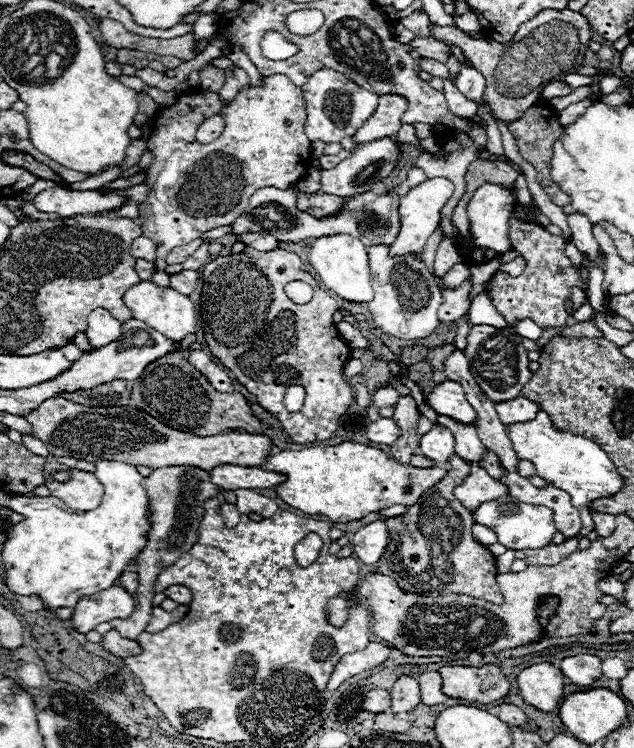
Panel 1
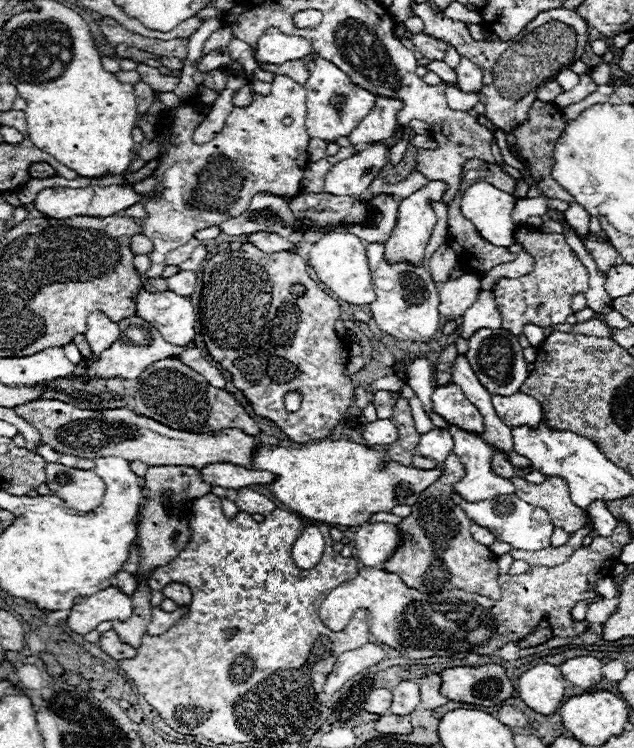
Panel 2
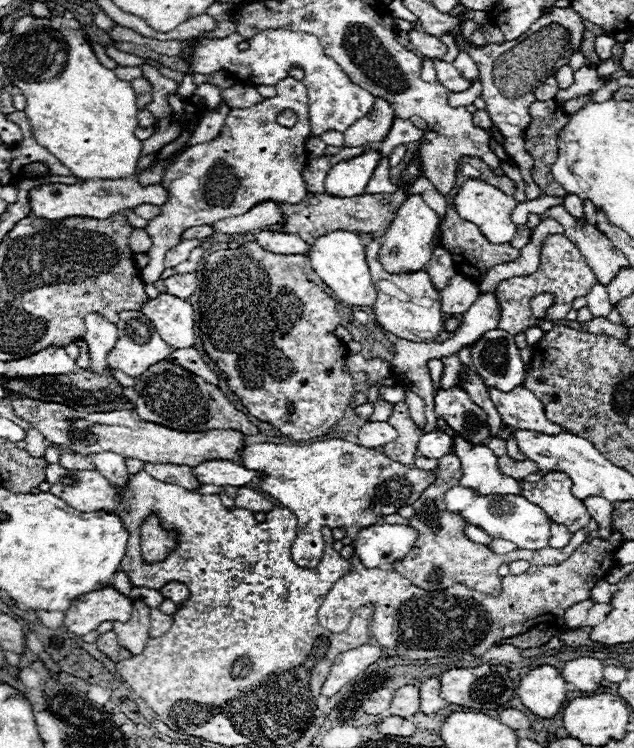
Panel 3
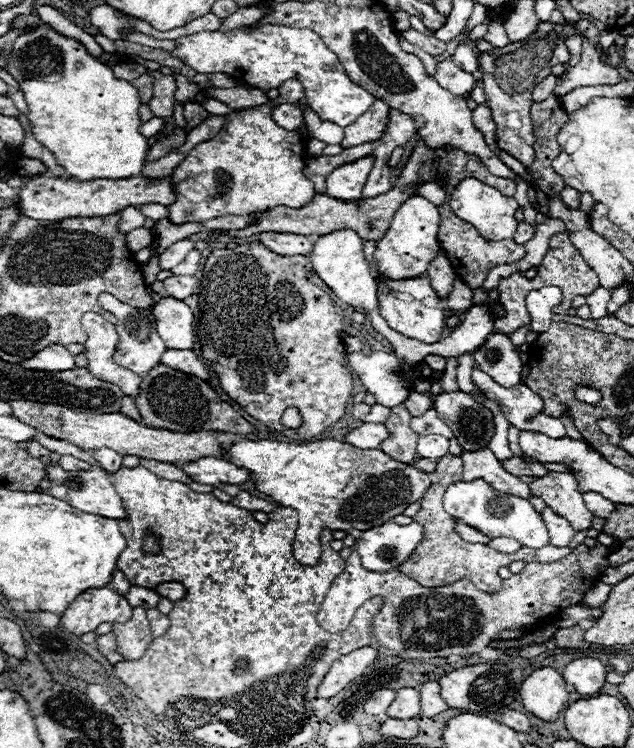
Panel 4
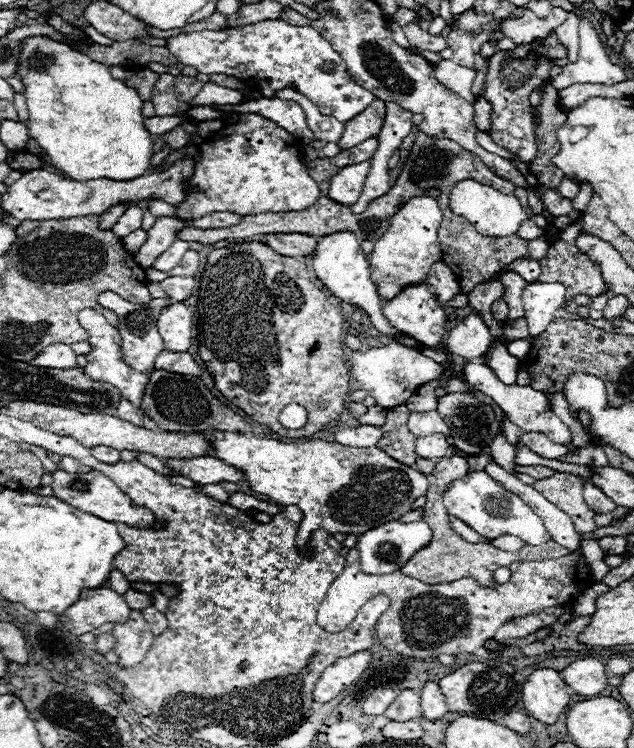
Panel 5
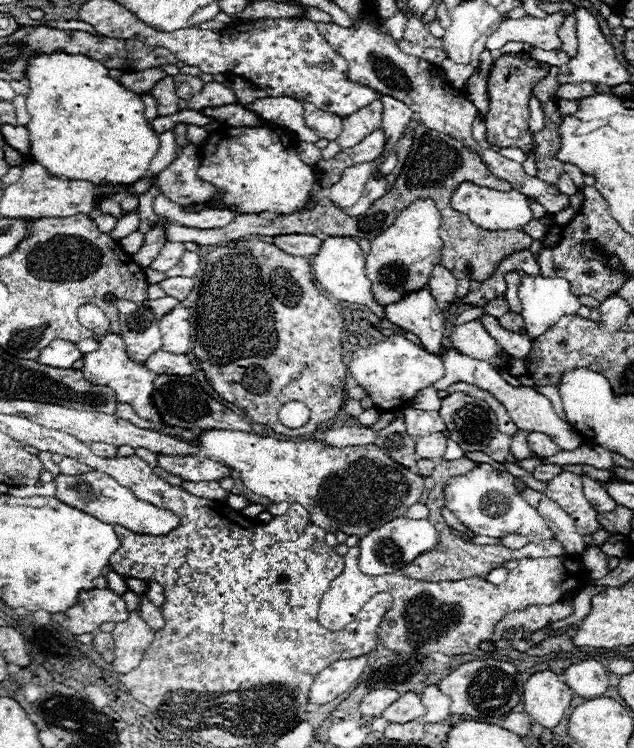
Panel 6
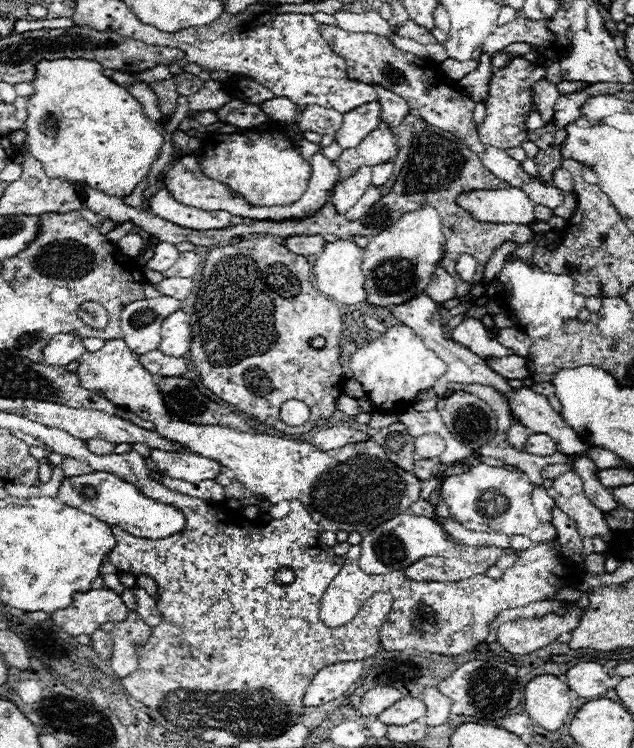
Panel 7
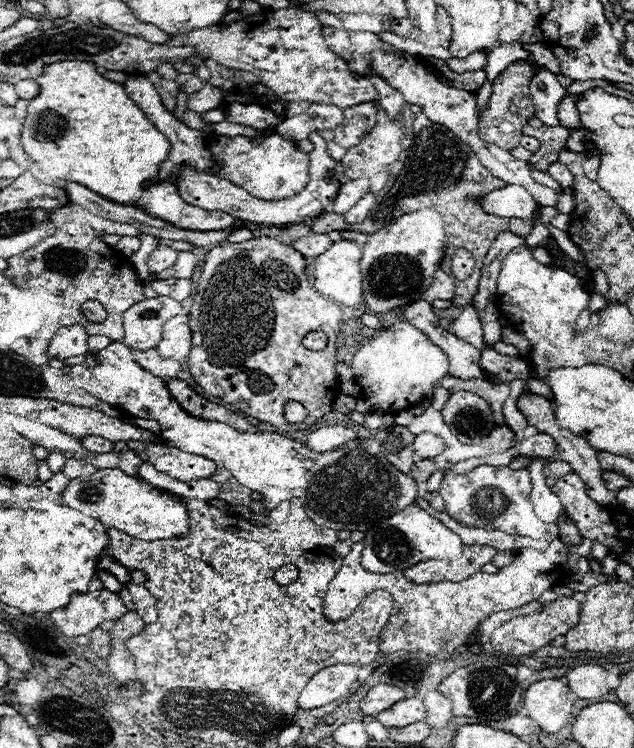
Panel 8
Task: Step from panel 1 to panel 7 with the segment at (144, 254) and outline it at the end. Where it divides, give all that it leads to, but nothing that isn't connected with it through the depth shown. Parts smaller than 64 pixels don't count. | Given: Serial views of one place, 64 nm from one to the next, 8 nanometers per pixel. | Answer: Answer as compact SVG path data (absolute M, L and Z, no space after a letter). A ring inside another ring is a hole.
M138 233L127 234L116 243L122 253L130 257L136 257L140 254L142 244L144 244L144 242L142 242L142 238L138 236Z

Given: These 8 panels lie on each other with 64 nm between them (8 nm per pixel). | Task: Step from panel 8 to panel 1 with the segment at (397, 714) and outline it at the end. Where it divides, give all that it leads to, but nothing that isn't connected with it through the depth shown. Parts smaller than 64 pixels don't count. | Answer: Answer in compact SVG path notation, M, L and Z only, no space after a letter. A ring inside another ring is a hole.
M400 676L392 690L390 690L390 698L392 698L392 706L390 712L410 712L420 704L420 688L418 688L418 680L412 676Z

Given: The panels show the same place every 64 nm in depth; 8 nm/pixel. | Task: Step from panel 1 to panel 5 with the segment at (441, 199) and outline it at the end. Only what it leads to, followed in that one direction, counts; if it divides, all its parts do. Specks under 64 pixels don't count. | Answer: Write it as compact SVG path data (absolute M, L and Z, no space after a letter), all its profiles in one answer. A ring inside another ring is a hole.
M416 196L394 214L390 228L380 240L376 240L374 252L370 254L370 266L374 268L370 276L376 282L382 300L394 298L406 284L418 284L426 280L430 266L442 258L438 240L440 222L442 212L438 208L438 202L430 196Z

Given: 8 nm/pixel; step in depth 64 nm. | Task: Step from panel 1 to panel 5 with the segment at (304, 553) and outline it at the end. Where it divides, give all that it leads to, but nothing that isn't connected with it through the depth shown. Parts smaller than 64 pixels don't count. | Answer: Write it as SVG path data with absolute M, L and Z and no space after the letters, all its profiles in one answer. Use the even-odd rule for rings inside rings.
M224 432L222 440L212 436L212 444L212 456L242 470L252 490L266 494L276 504L294 504L302 510L304 518L296 536L300 552L306 552L312 532L320 528L364 534L378 524L398 520L430 486L422 472L392 460L380 448L352 448L328 440L286 444L240 432Z

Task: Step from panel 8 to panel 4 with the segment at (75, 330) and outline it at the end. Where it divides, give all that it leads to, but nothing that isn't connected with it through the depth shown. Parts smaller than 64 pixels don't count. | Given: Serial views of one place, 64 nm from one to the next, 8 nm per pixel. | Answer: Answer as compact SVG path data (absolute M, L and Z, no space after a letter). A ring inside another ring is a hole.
M52 344L40 350L32 358L24 360L20 366L28 370L38 370L38 372L64 372L64 370L76 368L74 356L64 346L58 346L58 344Z

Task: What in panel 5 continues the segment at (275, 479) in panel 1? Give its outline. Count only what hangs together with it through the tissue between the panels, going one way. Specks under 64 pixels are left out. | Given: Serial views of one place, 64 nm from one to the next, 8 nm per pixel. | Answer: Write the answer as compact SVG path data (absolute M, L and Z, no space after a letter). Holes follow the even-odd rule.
M202 456L202 458L186 458L186 460L166 460L166 466L180 472L182 476L192 476L194 470L196 470L196 478L190 478L194 480L196 484L220 484L220 482L240 482L244 476L238 468L234 466L228 466L224 464L222 460L214 458L214 456Z

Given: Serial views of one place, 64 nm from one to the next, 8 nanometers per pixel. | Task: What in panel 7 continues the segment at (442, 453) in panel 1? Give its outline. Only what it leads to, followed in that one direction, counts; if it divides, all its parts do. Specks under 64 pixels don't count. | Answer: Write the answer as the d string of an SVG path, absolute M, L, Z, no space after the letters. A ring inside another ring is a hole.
M424 434L416 438L414 450L418 454L418 458L430 458L436 460L442 452L444 452L444 440L436 434Z

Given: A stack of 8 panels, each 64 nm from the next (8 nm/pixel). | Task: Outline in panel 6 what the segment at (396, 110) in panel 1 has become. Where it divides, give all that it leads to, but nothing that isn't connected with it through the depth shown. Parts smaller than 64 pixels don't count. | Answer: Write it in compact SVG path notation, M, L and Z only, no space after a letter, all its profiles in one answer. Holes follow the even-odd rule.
M374 100L372 104L360 108L358 112L344 118L344 130L336 138L336 144L340 148L352 148L364 140L364 136L370 136L376 128L382 124L382 102Z

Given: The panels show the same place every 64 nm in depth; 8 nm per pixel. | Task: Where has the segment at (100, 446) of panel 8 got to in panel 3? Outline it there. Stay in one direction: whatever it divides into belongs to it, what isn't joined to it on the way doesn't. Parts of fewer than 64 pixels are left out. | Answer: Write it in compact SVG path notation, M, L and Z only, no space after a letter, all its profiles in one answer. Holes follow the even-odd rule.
M102 452L102 454L94 454L92 462L96 466L96 470L114 486L114 488L122 488L128 482L128 470L126 470L126 460L122 456L116 456L114 452Z

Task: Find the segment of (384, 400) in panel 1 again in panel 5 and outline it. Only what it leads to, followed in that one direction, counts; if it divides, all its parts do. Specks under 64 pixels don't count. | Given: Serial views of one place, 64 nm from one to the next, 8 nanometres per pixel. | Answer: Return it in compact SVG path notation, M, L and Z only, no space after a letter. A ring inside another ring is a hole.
M370 406L370 408L368 408L368 412L366 412L366 414L362 414L358 420L360 420L360 424L374 424L374 426L382 426L382 424L386 422L386 412L388 412L388 410L384 410L384 408L380 408L380 406Z

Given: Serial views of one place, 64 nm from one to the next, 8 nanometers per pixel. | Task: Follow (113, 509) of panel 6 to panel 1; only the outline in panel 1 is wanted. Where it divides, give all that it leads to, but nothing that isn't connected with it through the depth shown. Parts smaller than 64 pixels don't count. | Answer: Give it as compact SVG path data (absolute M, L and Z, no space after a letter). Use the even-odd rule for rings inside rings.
M46 462L44 480L50 496L60 498L68 508L74 510L96 508L104 494L104 486L92 472L74 470L58 462Z

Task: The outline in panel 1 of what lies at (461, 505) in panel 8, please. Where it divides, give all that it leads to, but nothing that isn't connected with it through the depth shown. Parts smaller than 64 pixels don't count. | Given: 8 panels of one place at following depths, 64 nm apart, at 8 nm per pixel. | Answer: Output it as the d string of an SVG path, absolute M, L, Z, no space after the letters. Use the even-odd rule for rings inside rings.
M502 496L492 502L484 502L476 512L474 512L476 524L488 526L498 534L498 542L504 544L506 548L514 550L524 550L524 548L542 548L552 542L552 536L556 532L554 528L554 512L546 506L532 506L526 502L520 502L512 496Z

